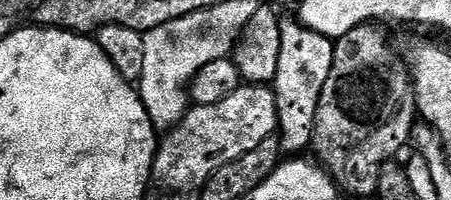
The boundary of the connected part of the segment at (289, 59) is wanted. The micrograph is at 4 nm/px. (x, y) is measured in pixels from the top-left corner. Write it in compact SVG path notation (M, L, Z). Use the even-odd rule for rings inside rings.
M287 18L281 20L282 46L279 52L278 72L275 74L271 87L277 94L277 127L282 153L301 154L304 148L308 149L313 142L313 131L317 121L317 111L321 105L323 88L327 86L327 78L331 74L333 65L334 41L323 34L309 29L300 19Z

